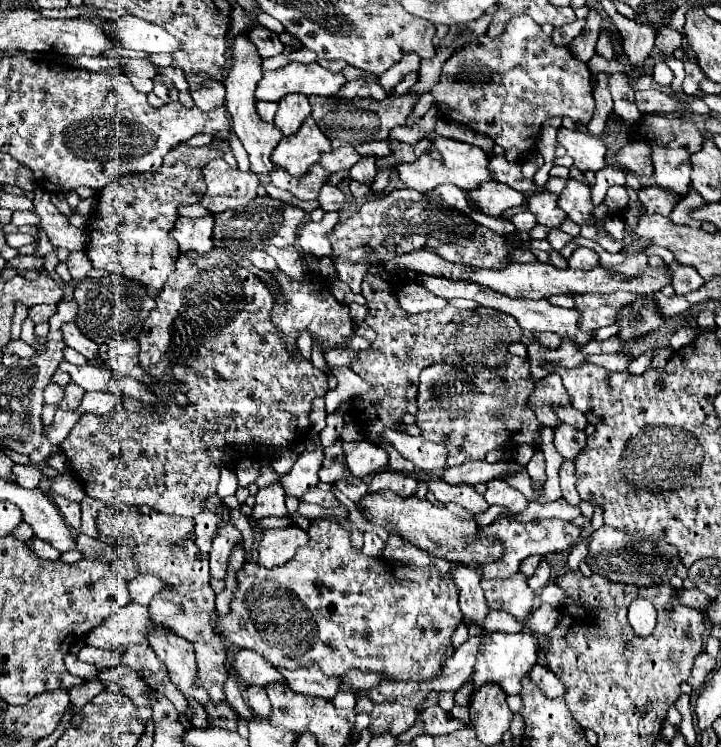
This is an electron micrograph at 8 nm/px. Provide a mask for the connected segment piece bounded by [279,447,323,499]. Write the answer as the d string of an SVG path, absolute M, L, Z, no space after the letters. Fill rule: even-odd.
M323 447L301 453L295 465L291 467L291 471L279 479L287 497L301 499L303 493L311 491L319 483L317 467L321 467L321 455L323 455Z

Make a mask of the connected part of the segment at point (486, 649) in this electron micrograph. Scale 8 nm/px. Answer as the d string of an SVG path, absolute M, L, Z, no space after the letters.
M497 631L497 633L485 635L479 655L477 655L473 675L471 675L473 691L469 695L469 701L473 693L485 683L497 683L507 695L517 695L521 691L521 679L535 665L535 657L537 657L537 639L529 631L521 631L521 633L499 633Z

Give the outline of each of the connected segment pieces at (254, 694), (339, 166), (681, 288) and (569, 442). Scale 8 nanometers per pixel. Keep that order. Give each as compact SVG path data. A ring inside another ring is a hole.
M251 685L247 691L247 703L251 707L251 711L259 717L269 717L271 715L271 701L265 693L265 687L261 685Z
M339 147L339 149L333 149L325 155L321 155L319 163L329 173L337 173L337 171L343 171L343 169L351 169L359 159L361 159L361 155L355 151L355 147Z
M673 263L673 283L671 285L673 285L677 295L685 295L685 293L697 291L703 283L705 283L705 279L697 273L695 267Z
M559 425L555 429L555 447L563 455L563 459L577 459L579 453L587 445L587 435L569 425Z

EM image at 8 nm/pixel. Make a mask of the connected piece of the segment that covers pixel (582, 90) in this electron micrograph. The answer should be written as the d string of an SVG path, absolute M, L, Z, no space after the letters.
M517 17L513 19L503 35L487 37L479 45L467 45L457 51L451 59L445 61L439 83L431 89L435 97L437 109L447 115L445 119L467 125L473 131L489 135L497 145L505 149L505 157L509 161L519 161L527 151L533 151L535 137L539 135L539 127L553 115L567 115L573 121L587 125L591 121L595 101L591 95L591 72L583 61L575 59L569 47L559 47L551 41L549 35L531 19L531 17Z

